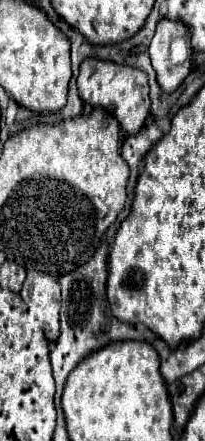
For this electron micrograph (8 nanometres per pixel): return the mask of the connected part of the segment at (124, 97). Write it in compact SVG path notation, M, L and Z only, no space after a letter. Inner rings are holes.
M87 58L81 62L77 88L83 102L109 110L117 118L125 134L137 134L145 126L151 102L149 102L147 74L143 70L131 66L119 66L115 62L105 62L99 58Z

